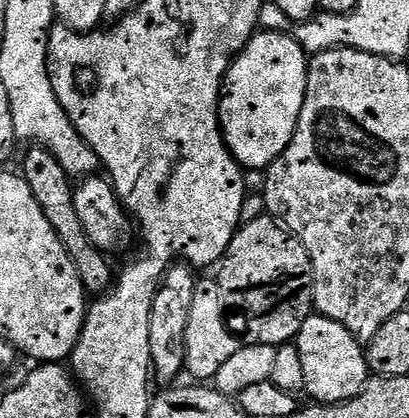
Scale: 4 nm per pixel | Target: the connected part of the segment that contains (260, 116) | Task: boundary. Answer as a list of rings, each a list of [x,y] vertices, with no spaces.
[[[258,32],[233,59],[225,76],[221,100],[221,133],[225,135],[225,147],[246,171],[264,171],[291,144],[303,108],[308,76],[309,58],[289,32]]]

